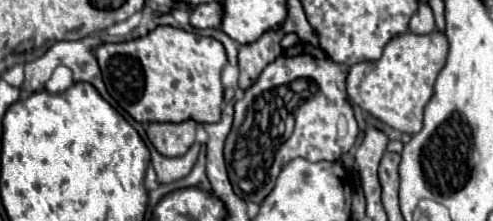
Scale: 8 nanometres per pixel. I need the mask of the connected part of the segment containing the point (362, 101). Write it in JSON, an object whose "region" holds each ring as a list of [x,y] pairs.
{"region":[[[432,31],[428,35],[402,33],[384,47],[378,61],[364,61],[350,67],[346,87],[352,103],[362,111],[380,119],[382,123],[398,129],[400,133],[414,135],[422,129],[424,107],[434,95],[434,81],[446,63],[448,41],[444,33]]]}

